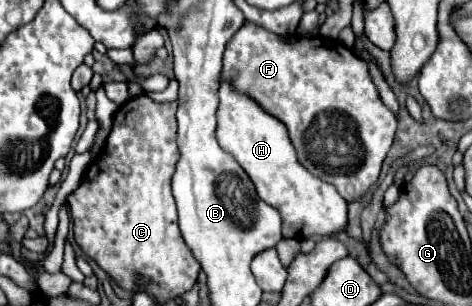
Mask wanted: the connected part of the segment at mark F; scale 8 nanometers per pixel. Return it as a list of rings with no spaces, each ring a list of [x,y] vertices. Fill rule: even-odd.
[[[245,20],[245,24],[237,30],[225,48],[221,78],[231,80],[239,92],[251,96],[269,114],[283,120],[289,130],[291,144],[297,150],[299,162],[311,174],[333,184],[345,200],[361,198],[377,182],[381,164],[395,138],[397,116],[383,104],[379,90],[371,80],[367,62],[357,58],[339,40],[331,40],[319,34],[279,36],[255,22]]]

